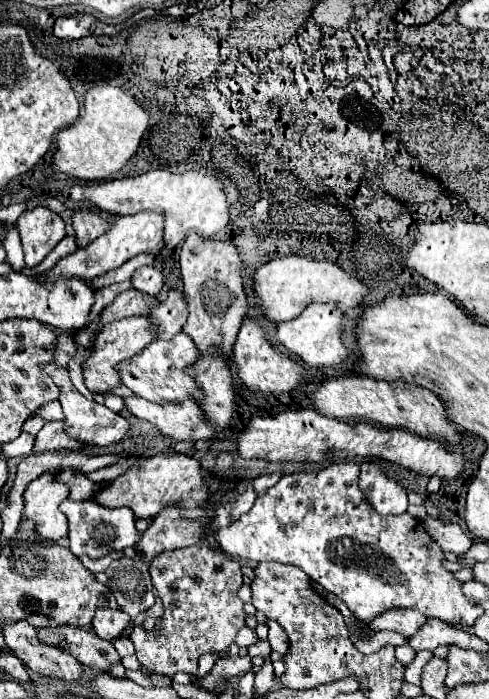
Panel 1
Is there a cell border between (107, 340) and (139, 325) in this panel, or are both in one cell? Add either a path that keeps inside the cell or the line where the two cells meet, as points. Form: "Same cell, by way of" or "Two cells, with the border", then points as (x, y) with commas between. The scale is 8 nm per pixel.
Same cell, by way of (114, 326)

